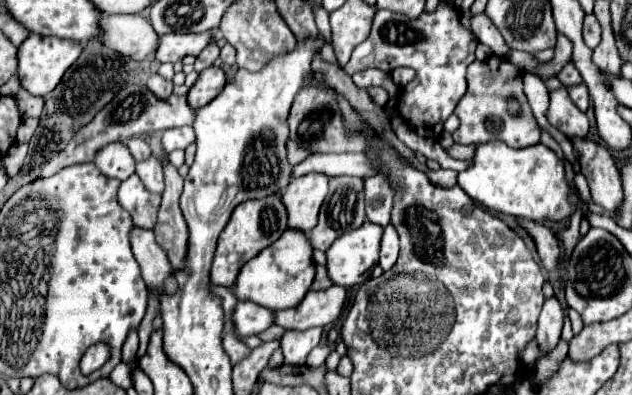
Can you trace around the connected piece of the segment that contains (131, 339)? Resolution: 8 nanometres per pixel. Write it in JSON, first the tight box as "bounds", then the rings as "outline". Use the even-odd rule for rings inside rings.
{"bounds":[123,329,139,361],"outline":[[[131,329],[127,333],[127,339],[123,343],[123,361],[131,361],[133,355],[137,353],[137,347],[139,347],[139,337],[137,337],[137,329]]]}

